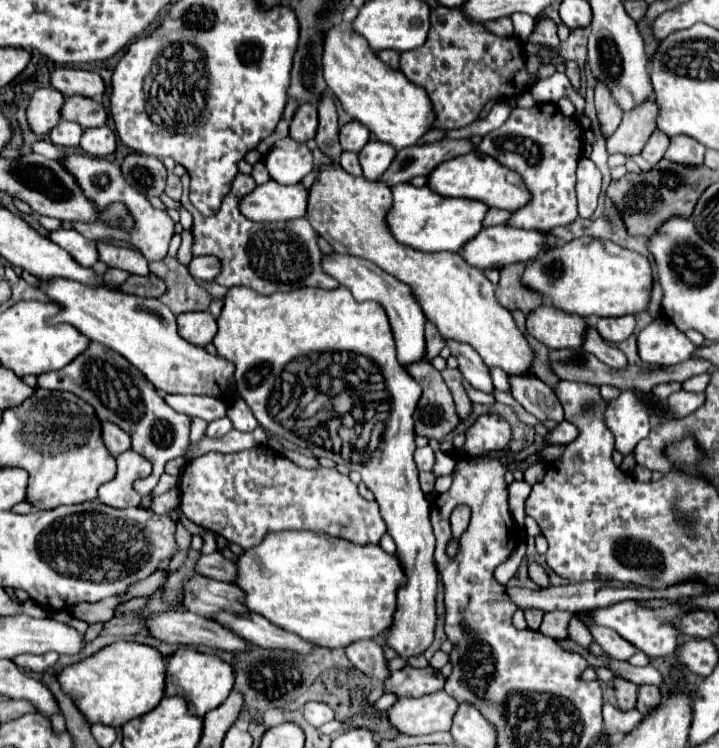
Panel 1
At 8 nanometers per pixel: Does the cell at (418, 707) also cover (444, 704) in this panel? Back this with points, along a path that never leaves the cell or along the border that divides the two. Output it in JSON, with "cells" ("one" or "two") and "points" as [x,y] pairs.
{"cells":"one","points":[[430,709]]}

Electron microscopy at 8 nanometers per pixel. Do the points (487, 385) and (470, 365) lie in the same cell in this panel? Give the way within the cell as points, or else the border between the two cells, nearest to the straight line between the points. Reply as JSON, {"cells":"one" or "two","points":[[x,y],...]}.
{"cells":"one","points":[[477,376]]}

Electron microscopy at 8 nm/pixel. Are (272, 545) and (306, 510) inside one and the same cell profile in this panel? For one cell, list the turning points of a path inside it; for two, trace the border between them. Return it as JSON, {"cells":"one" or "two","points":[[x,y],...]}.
{"cells":"two","points":[[244,551],[261,544],[267,534],[282,532],[283,530],[324,532],[337,538],[356,542],[358,545],[379,544]]}

